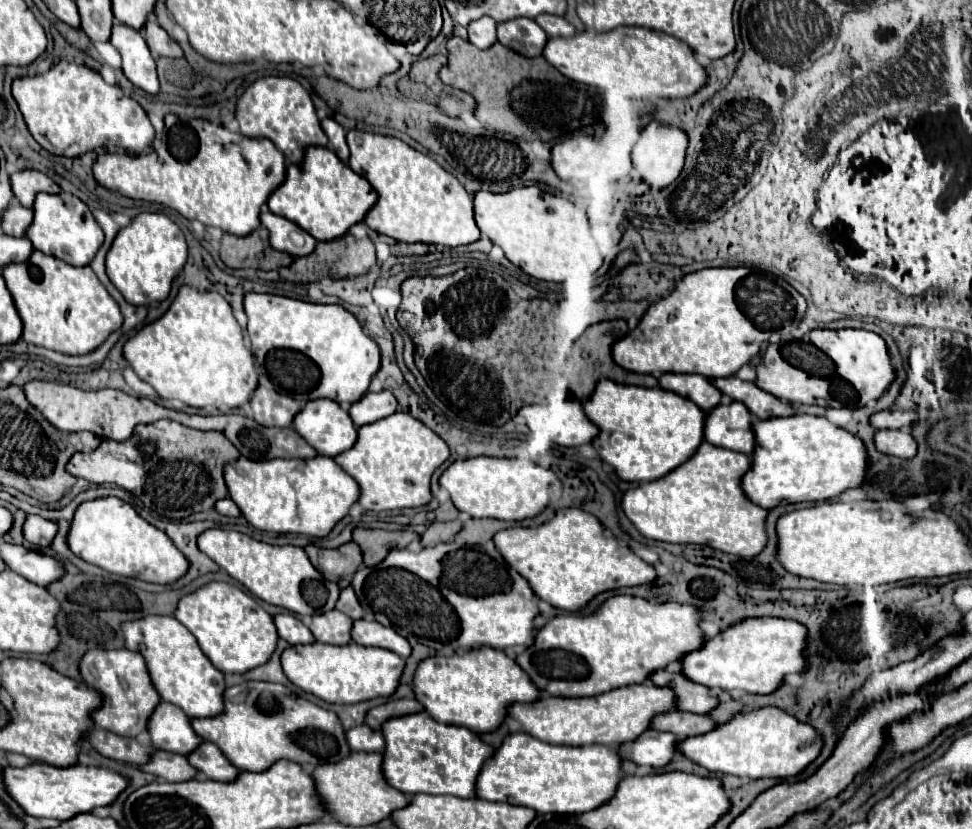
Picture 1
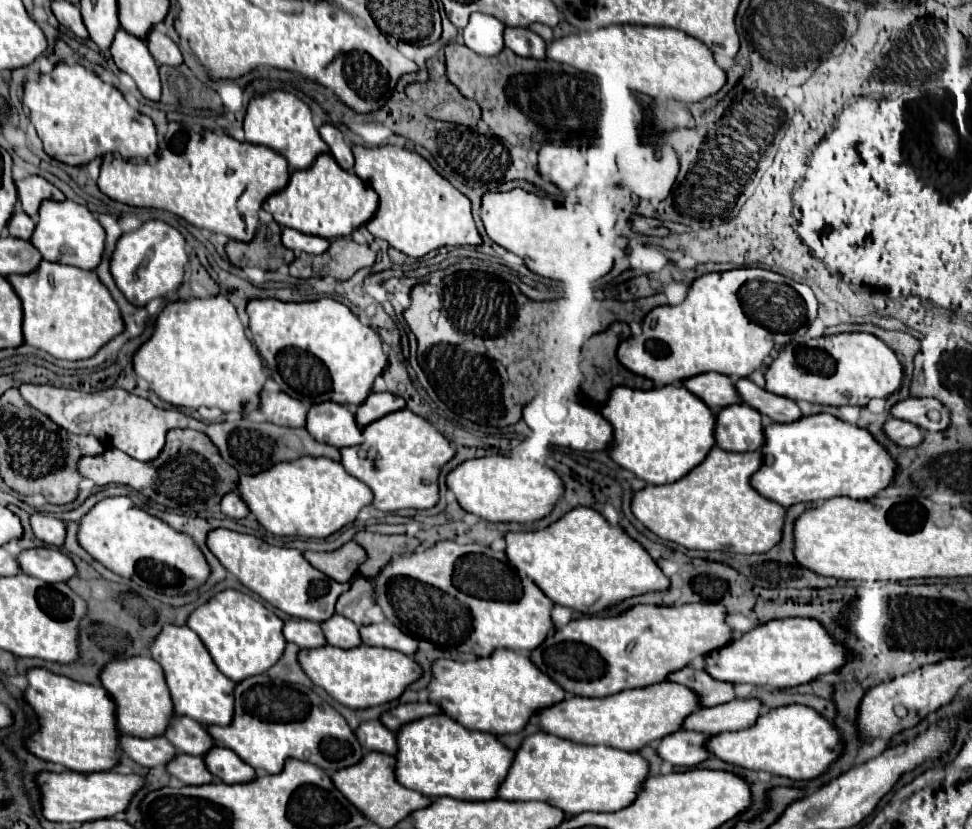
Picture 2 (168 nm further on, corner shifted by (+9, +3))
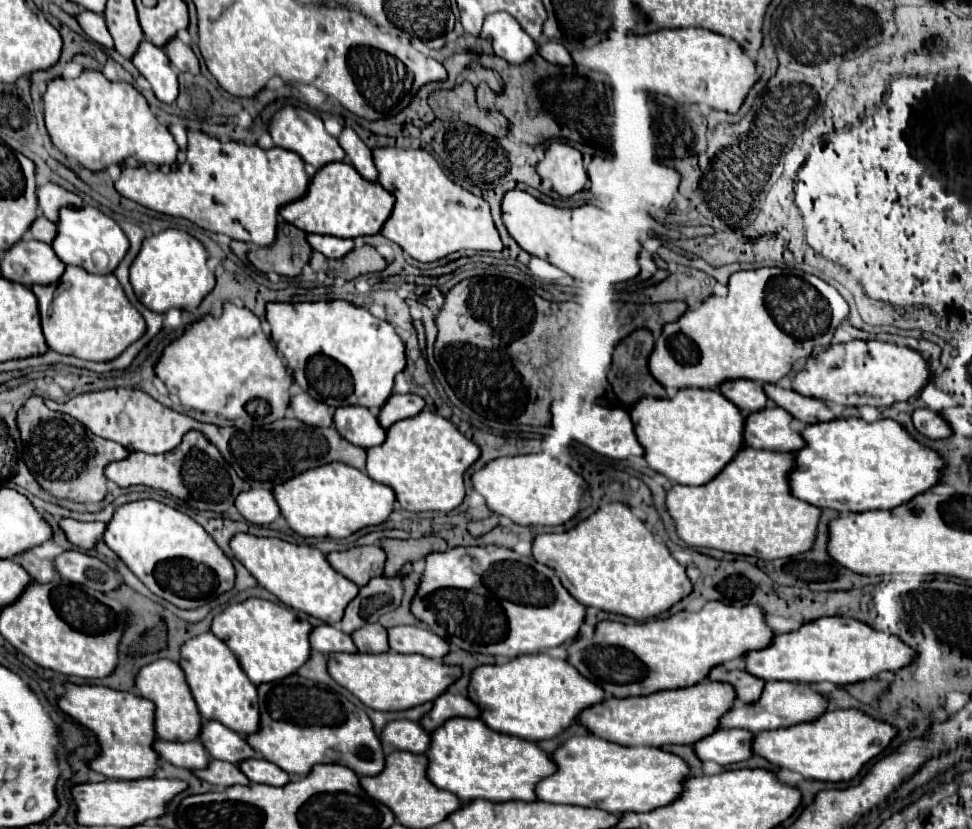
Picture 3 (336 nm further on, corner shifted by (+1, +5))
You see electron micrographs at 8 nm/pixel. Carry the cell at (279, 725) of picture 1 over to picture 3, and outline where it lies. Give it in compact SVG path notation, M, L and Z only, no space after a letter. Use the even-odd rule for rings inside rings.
M298 674L282 678L278 682L266 682L258 686L260 696L260 728L258 732L246 736L246 742L268 762L276 764L290 776L306 776L314 764L342 764L354 770L358 776L374 776L384 766L384 752L378 736L372 730L372 722L362 708L356 708L346 696L338 694L334 688L312 682Z

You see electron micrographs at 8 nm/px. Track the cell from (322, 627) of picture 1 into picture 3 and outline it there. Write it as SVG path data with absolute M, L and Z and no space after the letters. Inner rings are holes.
M380 624L362 626L362 630L356 630L350 636L352 636L358 652L370 652L370 654L388 652L388 634L386 634L386 628Z

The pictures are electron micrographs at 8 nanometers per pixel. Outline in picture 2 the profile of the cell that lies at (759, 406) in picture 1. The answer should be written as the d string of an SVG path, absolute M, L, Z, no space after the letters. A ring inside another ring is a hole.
M742 378L736 382L736 390L746 404L756 408L760 414L768 416L772 422L794 422L802 418L798 404L790 398L776 396L764 388L758 388L752 380Z

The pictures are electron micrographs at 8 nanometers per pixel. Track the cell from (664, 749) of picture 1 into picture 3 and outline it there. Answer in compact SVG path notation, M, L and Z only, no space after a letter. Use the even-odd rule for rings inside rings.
M718 728L714 734L702 738L692 748L702 762L712 760L720 766L742 762L752 756L752 732Z

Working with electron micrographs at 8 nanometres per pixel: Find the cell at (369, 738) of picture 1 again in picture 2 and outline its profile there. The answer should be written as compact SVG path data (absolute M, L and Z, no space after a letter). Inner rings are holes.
M380 720L362 722L360 728L356 730L356 736L358 736L358 742L364 746L364 752L376 750L376 752L392 754L392 756L398 752L394 732L388 730L384 724L380 724Z

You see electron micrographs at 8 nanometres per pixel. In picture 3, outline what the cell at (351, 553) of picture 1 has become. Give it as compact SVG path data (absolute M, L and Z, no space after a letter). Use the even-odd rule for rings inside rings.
M356 546L346 552L332 552L326 556L326 560L342 576L346 576L358 586L364 586L370 580L370 564L372 564L372 578L382 574L386 554L378 546Z

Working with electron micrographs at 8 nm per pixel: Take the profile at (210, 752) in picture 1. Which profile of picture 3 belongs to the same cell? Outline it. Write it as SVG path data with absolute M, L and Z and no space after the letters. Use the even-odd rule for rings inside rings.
M250 758L250 760L242 760L240 764L240 770L248 776L250 782L256 782L256 784L272 784L272 786L284 786L290 776L280 770L278 766L274 766L272 762L266 762L262 758Z

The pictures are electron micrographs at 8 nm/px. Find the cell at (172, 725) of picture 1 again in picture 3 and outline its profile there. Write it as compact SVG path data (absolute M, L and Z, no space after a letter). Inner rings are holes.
M216 720L202 724L198 740L202 742L202 746L206 746L206 752L212 758L218 758L224 762L238 764L242 762L242 758L256 756L256 752L246 744L244 736L240 736L234 730L228 730L224 724Z

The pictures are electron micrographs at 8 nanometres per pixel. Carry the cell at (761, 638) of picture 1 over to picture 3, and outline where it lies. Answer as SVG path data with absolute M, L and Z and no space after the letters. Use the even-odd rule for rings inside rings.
M828 616L802 624L798 630L776 634L772 642L762 650L750 650L744 654L744 670L762 680L786 680L786 682L834 682L834 684L854 684L868 680L878 672L892 672L914 658L914 650L902 644L896 636L886 632L876 632L870 626L844 618Z

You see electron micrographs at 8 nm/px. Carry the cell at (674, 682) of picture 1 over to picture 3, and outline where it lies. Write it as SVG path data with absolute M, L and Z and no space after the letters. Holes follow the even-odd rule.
M714 666L708 674L708 680L716 680L716 682L726 682L732 684L736 690L736 698L742 702L754 702L760 698L762 688L764 688L764 680L754 678L752 674L740 670L740 668L732 668L728 670L726 666Z

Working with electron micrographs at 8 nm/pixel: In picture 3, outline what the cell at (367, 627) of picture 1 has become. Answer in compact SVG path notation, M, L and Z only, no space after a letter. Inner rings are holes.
M416 626L388 628L390 650L402 654L422 654L426 658L442 658L448 652L448 642L430 630Z

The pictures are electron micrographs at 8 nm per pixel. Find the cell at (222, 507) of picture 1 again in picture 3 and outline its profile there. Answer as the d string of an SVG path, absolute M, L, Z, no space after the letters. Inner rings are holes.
M248 490L238 494L236 508L250 524L258 526L266 526L280 516L280 508L270 490Z

